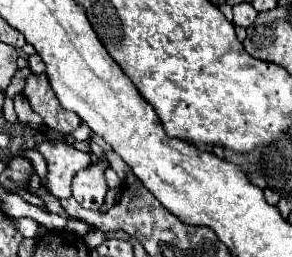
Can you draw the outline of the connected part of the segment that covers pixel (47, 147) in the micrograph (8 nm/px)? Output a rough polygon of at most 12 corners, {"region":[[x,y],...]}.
{"region":[[41,142],[45,186],[69,198],[75,174],[91,156],[67,142]]}

